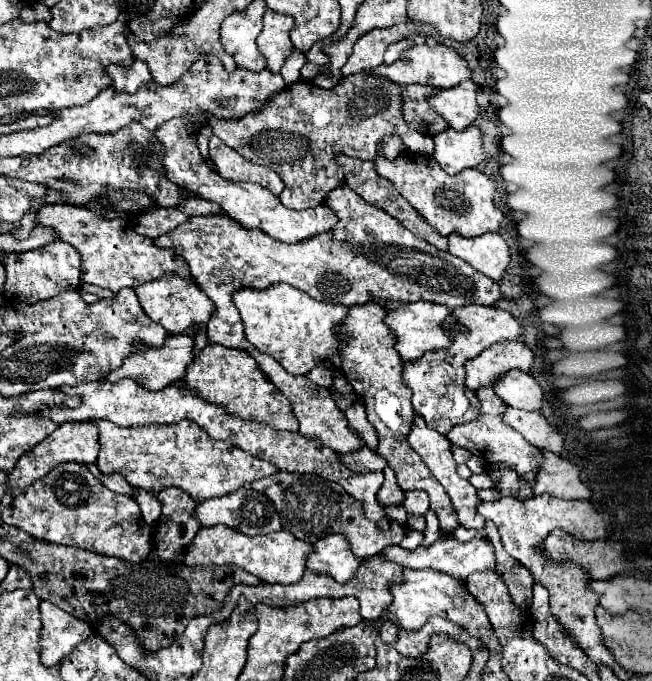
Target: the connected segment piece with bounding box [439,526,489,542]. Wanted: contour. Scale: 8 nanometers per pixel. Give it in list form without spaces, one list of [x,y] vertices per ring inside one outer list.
[[[457,526],[457,528],[455,528],[455,532],[451,532],[451,534],[447,534],[447,532],[439,530],[439,540],[443,538],[443,540],[457,540],[460,542],[467,542],[471,540],[471,538],[475,538],[475,536],[483,536],[485,540],[489,540],[485,530],[479,530],[479,532],[471,532],[469,528],[463,528],[463,526]]]

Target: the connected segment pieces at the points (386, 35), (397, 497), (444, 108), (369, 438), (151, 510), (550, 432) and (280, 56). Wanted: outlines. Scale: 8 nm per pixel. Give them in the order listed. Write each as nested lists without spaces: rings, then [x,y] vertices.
[[[397,26],[393,28],[375,28],[367,34],[363,34],[363,38],[359,38],[355,42],[355,52],[349,56],[349,59],[342,67],[342,75],[349,76],[361,72],[363,68],[371,68],[371,66],[379,66],[383,62],[383,54],[387,50],[389,44],[399,42],[403,38],[403,34],[397,30]]]
[[[389,466],[385,468],[385,482],[383,482],[381,490],[377,492],[377,500],[381,506],[387,506],[387,504],[401,506],[405,500],[405,492],[399,488],[399,484],[395,480],[395,472]]]
[[[465,80],[457,84],[455,88],[441,90],[433,96],[429,96],[431,108],[445,118],[445,122],[455,128],[463,130],[467,128],[479,114],[477,102],[475,102],[477,86],[471,80]]]
[[[355,404],[351,408],[345,410],[345,418],[349,422],[349,428],[363,440],[363,444],[371,450],[377,448],[377,432],[375,428],[369,424],[369,420],[365,418],[365,408]]]
[[[135,488],[133,494],[131,494],[131,498],[137,500],[143,520],[147,524],[155,526],[153,524],[159,520],[159,516],[161,515],[161,503],[157,500],[156,495],[143,489]]]
[[[507,408],[507,412],[503,414],[503,422],[515,428],[535,448],[561,454],[563,438],[547,424],[541,412],[525,412],[525,410]]]
[[[273,10],[265,12],[263,30],[257,38],[257,46],[267,60],[267,69],[273,73],[279,73],[293,49],[290,39],[291,28],[293,28],[291,16],[277,14]]]

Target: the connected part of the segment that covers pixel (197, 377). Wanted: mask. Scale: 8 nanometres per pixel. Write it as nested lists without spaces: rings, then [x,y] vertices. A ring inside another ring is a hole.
[[[209,344],[187,368],[185,378],[181,380],[183,388],[193,390],[199,398],[223,406],[227,414],[233,414],[241,420],[263,422],[275,430],[297,432],[299,424],[293,416],[291,404],[275,392],[275,386],[261,374],[257,362],[251,360],[247,352],[239,352],[233,348],[225,348],[219,344]]]

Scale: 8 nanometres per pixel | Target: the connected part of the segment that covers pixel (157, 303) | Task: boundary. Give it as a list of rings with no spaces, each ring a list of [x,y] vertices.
[[[163,276],[159,280],[135,286],[133,290],[135,290],[145,314],[153,322],[161,324],[169,334],[181,334],[195,324],[207,324],[213,314],[211,298],[193,280],[183,280],[179,276]]]

